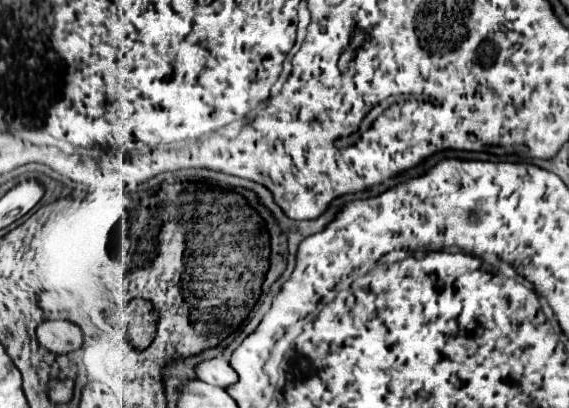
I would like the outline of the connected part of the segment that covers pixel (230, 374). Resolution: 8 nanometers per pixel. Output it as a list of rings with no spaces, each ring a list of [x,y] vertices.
[[[214,358],[214,360],[202,362],[196,368],[196,374],[202,382],[214,384],[214,386],[220,386],[220,388],[228,388],[228,386],[238,382],[238,374],[230,366],[230,362],[224,360],[224,358]]]

